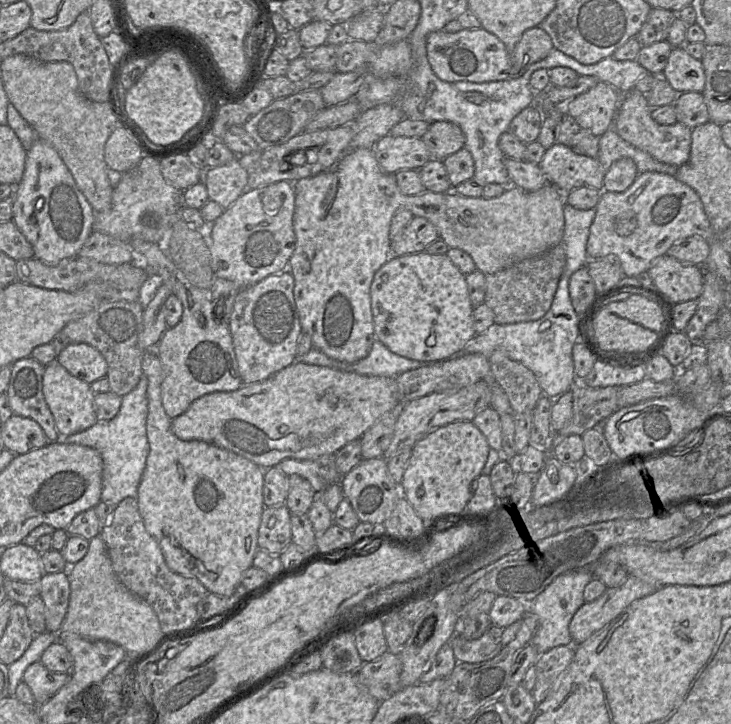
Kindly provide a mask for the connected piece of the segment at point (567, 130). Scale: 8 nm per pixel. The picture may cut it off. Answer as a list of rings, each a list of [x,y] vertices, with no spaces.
[[[565,114],[554,131],[555,143],[569,147],[579,155],[597,158],[599,137],[582,128],[569,114]]]

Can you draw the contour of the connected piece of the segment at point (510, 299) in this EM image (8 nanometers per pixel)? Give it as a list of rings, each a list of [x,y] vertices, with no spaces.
[[[562,241],[548,251],[522,260],[496,273],[485,275],[484,303],[492,309],[494,322],[514,324],[540,319],[550,309],[566,264]]]

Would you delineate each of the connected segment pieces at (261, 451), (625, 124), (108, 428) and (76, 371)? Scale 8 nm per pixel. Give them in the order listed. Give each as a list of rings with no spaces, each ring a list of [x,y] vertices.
[[[294,361],[265,381],[194,400],[182,415],[172,420],[172,431],[180,440],[211,443],[269,469],[286,459],[310,460],[335,454],[349,442],[360,439],[385,413],[398,410],[403,404],[398,401],[395,377],[361,375]]]
[[[636,88],[620,96],[619,109],[615,118],[618,135],[632,146],[646,152],[654,159],[677,167],[685,164],[690,156],[692,128],[682,124],[658,124],[651,117],[652,108],[646,96]]]
[[[142,374],[138,385],[122,397],[119,412],[114,418],[109,421],[97,421],[83,431],[60,438],[61,442],[88,446],[99,452],[103,462],[101,501],[113,506],[127,497],[136,499],[138,486],[145,469],[149,454],[146,433],[147,386],[147,378]]]
[[[87,343],[65,346],[56,356],[56,361],[74,377],[91,384],[106,378],[107,362],[103,355]]]

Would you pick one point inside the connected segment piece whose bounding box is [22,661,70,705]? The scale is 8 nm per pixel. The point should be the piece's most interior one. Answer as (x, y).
(43, 683)

